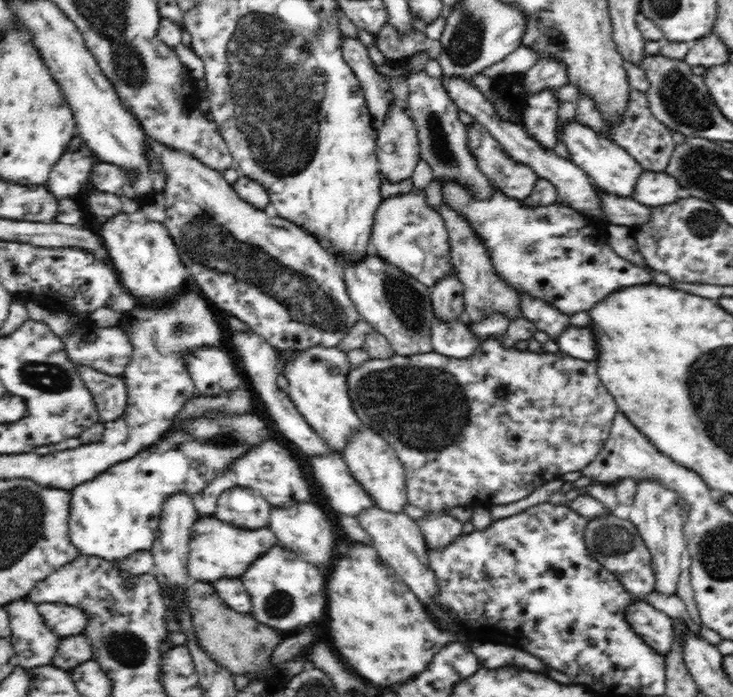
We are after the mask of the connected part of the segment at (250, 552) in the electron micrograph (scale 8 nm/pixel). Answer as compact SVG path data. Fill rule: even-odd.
M200 514L192 528L188 573L192 581L207 583L220 580L220 578L239 577L276 543L278 540L274 531L267 526L254 530L243 529L218 520L213 514Z

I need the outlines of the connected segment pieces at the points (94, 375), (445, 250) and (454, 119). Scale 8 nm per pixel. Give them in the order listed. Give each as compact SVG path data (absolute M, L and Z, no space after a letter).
M77 366L79 376L94 396L100 412L100 423L115 419L125 408L127 390L123 376L98 372L89 366Z
M422 190L384 199L372 224L372 243L383 260L390 261L403 273L412 276L430 289L448 274L456 275L449 254L449 235L442 216L426 202Z
M416 71L406 77L409 86L407 108L411 112L417 137L421 160L427 162L432 169L433 177L440 180L457 180L469 186L480 199L490 198L493 187L476 164L476 159L469 154L465 138L465 125L458 119L459 108L450 98L442 80L428 76L424 71Z

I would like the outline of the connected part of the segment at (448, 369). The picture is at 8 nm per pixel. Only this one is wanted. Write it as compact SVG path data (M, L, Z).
M493 337L482 341L472 356L468 357L442 356L432 351L412 356L392 355L387 359L371 358L351 370L347 376L347 387L358 418L362 423L374 428L376 432L382 433L391 443L392 448L395 448L396 455L405 470L408 502L412 506L418 506L424 512L437 514L455 506L488 508L492 504L510 504L510 502L522 500L542 484L562 477L570 471L582 470L596 459L610 436L616 404L614 404L614 398L608 394L608 389L604 388L599 374L596 374L594 362L575 359L562 353L538 353L528 349L523 351L515 347L506 347L500 339Z

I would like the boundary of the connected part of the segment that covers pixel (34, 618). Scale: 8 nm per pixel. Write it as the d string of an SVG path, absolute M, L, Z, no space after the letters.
M29 598L18 599L3 605L9 618L10 639L16 657L18 657L18 665L24 670L52 665L52 660L59 654L58 648L60 648L60 642L63 640L62 636L59 636L59 633L56 633L46 623L46 619L38 611L37 606Z

